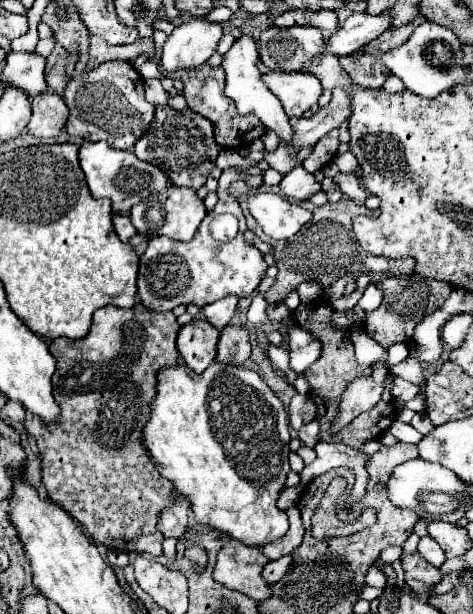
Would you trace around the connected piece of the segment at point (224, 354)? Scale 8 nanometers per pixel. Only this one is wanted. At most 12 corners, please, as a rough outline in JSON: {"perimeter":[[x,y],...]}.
{"perimeter":[[221,329],[217,359],[241,365],[251,355],[249,331]]}

